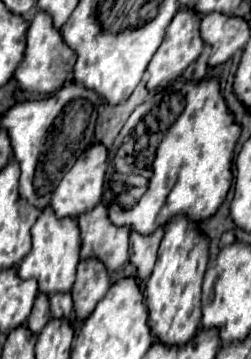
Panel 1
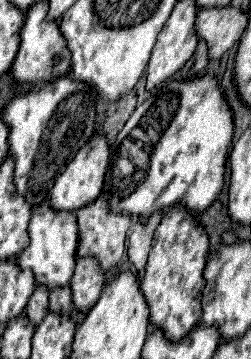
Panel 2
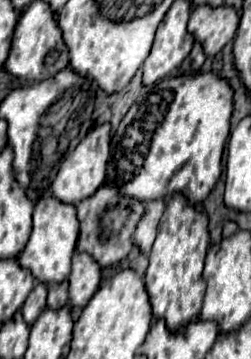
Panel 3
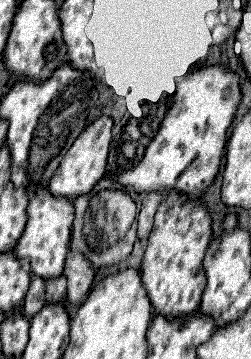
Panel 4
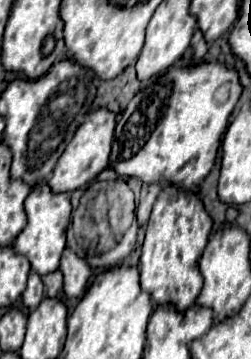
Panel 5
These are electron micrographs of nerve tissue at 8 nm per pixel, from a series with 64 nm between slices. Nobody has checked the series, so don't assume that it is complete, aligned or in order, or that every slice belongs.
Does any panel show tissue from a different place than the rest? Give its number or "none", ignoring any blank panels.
none

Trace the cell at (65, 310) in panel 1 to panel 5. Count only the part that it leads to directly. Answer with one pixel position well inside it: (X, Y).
(53, 282)

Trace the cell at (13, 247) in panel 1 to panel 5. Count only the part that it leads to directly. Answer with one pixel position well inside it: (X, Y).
(0, 201)

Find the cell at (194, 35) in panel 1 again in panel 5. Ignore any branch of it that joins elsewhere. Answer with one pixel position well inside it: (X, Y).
(170, 32)

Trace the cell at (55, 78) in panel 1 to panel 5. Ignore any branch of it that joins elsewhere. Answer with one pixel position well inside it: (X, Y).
(35, 16)

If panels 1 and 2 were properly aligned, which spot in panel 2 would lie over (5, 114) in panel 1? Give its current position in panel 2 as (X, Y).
(5, 115)

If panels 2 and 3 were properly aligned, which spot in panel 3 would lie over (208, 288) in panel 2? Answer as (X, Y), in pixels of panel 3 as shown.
(209, 287)

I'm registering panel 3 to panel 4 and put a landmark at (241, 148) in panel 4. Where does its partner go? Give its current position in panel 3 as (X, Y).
(238, 143)

